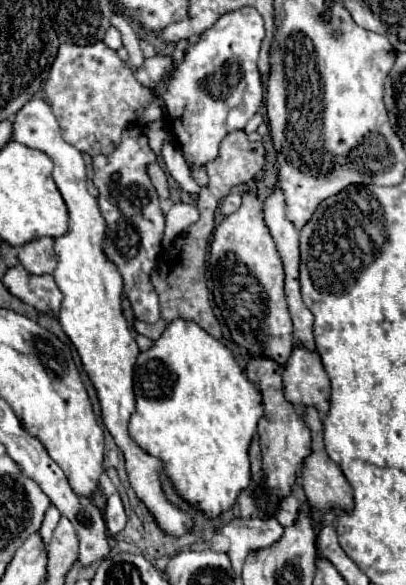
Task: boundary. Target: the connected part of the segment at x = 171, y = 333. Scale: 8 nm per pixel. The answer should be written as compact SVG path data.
M173 320L153 346L137 356L133 384L137 408L129 420L129 436L137 446L147 454L161 458L165 472L181 498L209 518L233 506L241 490L251 482L247 450L263 414L261 392L257 384L245 376L233 352L199 324L191 320Z

